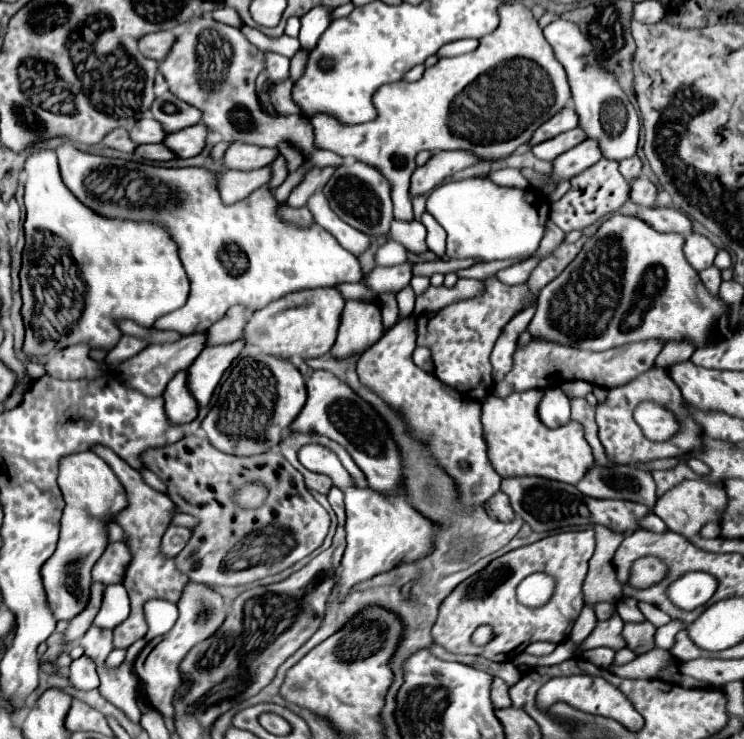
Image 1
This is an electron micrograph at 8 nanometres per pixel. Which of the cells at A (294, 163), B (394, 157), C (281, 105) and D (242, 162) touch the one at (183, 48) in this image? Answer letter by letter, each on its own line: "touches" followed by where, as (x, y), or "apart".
A: touches (291, 145)
B: touches (313, 134)
C: touches (289, 113)
D: touches (254, 144)

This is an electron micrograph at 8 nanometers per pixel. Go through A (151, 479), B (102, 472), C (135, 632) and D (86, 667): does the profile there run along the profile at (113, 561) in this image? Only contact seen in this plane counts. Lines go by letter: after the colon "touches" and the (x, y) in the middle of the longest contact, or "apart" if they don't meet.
A: apart
B: touches (95, 562)
C: touches (128, 561)
D: apart

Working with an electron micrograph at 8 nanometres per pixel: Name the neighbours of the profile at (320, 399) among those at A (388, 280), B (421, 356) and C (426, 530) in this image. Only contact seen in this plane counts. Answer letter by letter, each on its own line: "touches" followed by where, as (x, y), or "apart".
A: apart
B: apart
C: touches (383, 492)

